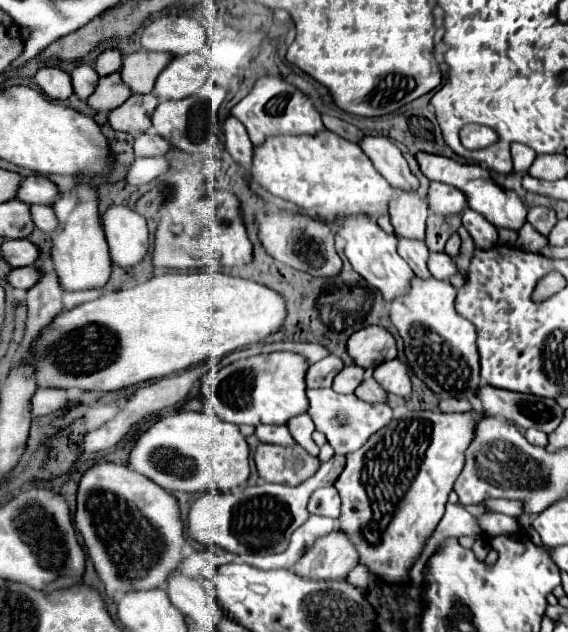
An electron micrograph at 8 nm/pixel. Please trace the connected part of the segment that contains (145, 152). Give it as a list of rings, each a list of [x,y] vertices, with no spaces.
[[[142,133],[136,137],[134,143],[136,157],[150,157],[150,155],[166,155],[170,151],[170,143],[156,133]]]

